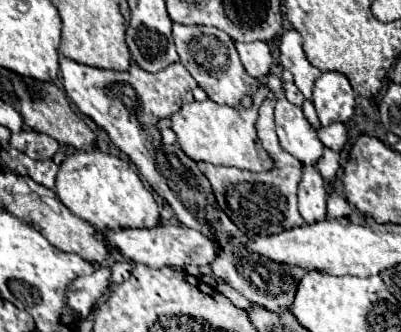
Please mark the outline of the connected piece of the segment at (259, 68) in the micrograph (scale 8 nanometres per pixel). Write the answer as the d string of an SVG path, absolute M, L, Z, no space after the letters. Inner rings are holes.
M249 42L249 44L237 44L237 52L241 56L241 62L245 70L251 76L267 76L271 72L273 56L269 52L267 42Z

